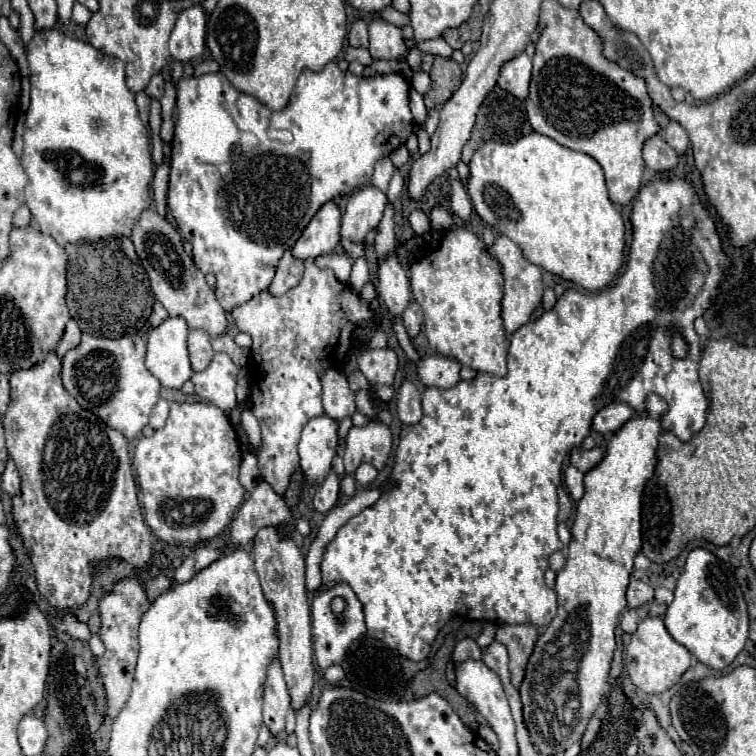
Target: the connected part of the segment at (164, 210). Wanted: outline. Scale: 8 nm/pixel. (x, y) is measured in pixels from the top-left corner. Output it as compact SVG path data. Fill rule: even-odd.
M166 163L156 165L154 171L154 181L152 181L152 193L154 193L154 209L160 215L168 215L168 207L166 207L166 193L168 193L168 173L170 167Z

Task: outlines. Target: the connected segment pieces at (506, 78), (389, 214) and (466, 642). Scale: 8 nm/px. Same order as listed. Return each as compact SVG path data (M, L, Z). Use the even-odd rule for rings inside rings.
M520 53L518 57L506 61L500 69L498 85L524 101L528 97L528 83L530 83L530 73L532 73L532 61L526 53Z
M390 201L386 203L384 217L382 217L380 225L376 227L374 247L376 247L378 259L380 259L380 257L386 257L386 255L396 247L396 239L394 239L394 207L392 207Z
M466 637L456 643L452 657L454 657L454 663L460 663L460 659L480 659L482 649L478 647L478 643L472 637Z

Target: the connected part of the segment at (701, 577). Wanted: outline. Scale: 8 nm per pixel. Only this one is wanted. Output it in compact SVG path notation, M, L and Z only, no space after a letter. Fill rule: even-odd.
M692 549L676 583L674 601L668 605L664 623L668 633L696 655L700 663L712 669L728 667L748 639L746 601L732 569L706 549Z

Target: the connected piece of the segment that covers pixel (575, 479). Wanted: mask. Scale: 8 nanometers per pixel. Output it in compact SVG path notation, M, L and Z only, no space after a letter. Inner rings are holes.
M568 467L566 469L566 473L564 473L564 483L566 483L566 487L568 487L568 491L570 491L570 495L578 501L582 495L584 495L584 485L582 485L582 477L584 477L584 473L580 473L576 467Z

